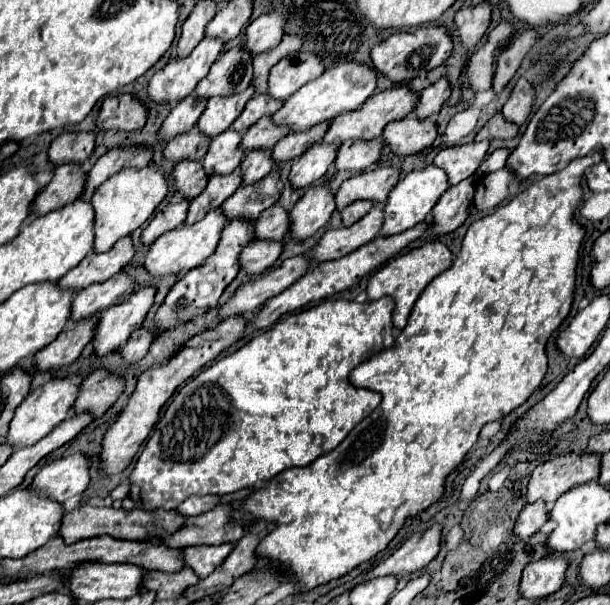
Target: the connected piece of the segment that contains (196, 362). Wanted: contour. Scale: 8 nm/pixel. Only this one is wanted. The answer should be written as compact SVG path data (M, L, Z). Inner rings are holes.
M245 314L229 316L229 320L225 318L217 326L189 338L185 342L185 346L167 364L155 364L149 370L145 370L137 380L137 386L135 386L135 392L133 392L129 404L121 410L119 418L113 422L113 426L107 430L107 434L103 438L103 450L101 450L103 472L101 474L111 476L111 474L123 472L127 468L127 464L133 460L133 456L137 454L143 440L149 436L151 428L159 420L159 412L161 412L163 404L173 396L173 392L187 378L191 378L195 372L199 372L205 364L215 360L223 350L233 346L237 340L241 340L245 336L245 332L247 332L247 316Z

